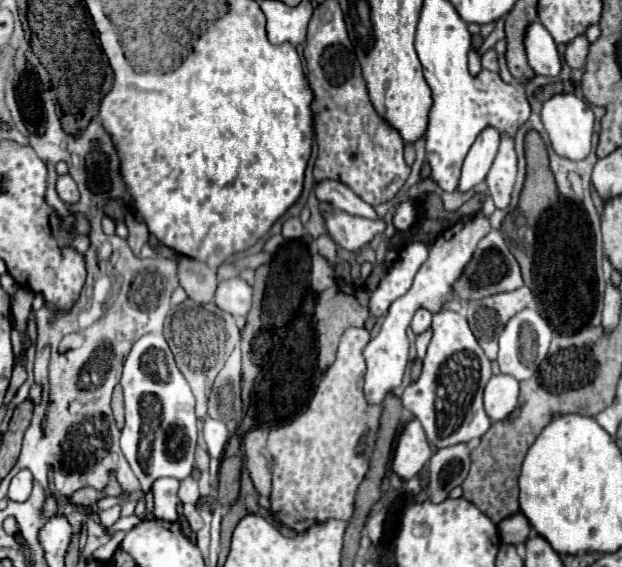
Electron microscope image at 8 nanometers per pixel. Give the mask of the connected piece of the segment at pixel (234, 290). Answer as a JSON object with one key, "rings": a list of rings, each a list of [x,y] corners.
{"rings":[[[241,277],[221,281],[215,291],[215,305],[233,317],[247,315],[251,309],[251,285]]]}

